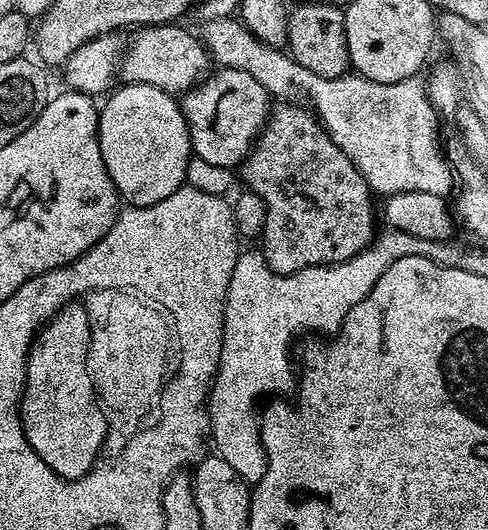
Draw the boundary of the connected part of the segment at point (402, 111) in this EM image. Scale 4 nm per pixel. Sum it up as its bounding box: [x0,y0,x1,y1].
[201,16,453,197]

